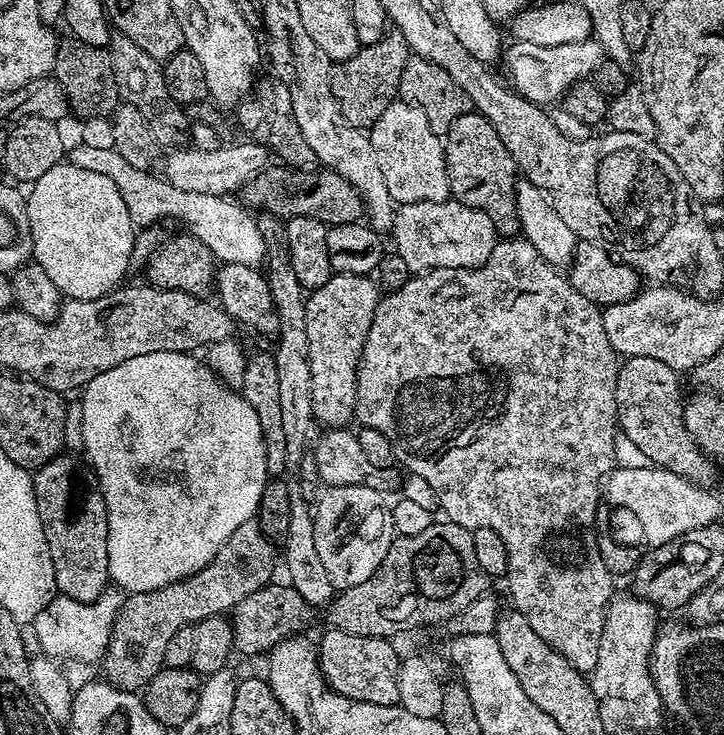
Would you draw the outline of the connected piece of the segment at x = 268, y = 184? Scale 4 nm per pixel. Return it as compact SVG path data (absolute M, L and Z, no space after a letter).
M269 166L261 170L254 179L246 182L238 192L239 199L249 209L261 208L272 216L281 216L284 222L303 216L315 216L326 225L355 224L364 216L364 204L360 195L336 172L327 170L305 170L287 166Z

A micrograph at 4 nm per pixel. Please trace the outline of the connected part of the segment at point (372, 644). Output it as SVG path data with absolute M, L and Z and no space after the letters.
M328 630L321 640L318 640L318 659L323 679L327 681L333 692L342 694L358 702L370 702L374 706L399 705L398 674L400 673L401 653L396 653L396 648L391 639L383 636L359 636L346 634L339 630Z

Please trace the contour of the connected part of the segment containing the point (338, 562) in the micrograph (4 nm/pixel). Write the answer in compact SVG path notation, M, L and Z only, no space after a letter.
M366 486L325 487L320 501L314 504L314 541L323 569L329 575L333 589L343 590L366 582L378 570L386 550L394 539L392 513L384 505L385 497L378 490Z

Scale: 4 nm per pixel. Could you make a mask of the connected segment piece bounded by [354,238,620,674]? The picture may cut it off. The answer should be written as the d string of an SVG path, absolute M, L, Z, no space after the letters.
M523 238L497 239L490 258L476 268L446 268L439 273L440 285L436 288L435 271L413 275L406 283L389 291L379 301L373 321L366 334L364 352L357 370L355 419L365 428L378 430L390 438L396 455L396 464L414 476L420 476L436 492L439 511L444 511L451 523L469 530L489 528L506 542L508 559L508 592L512 595L511 607L524 615L536 634L540 634L554 650L558 650L581 674L591 674L598 659L598 642L602 638L604 610L614 595L614 577L602 562L596 548L596 507L602 504L602 481L617 467L614 438L618 434L616 418L616 376L620 372L618 353L606 338L603 311L582 298L578 290L555 267L547 264Z

